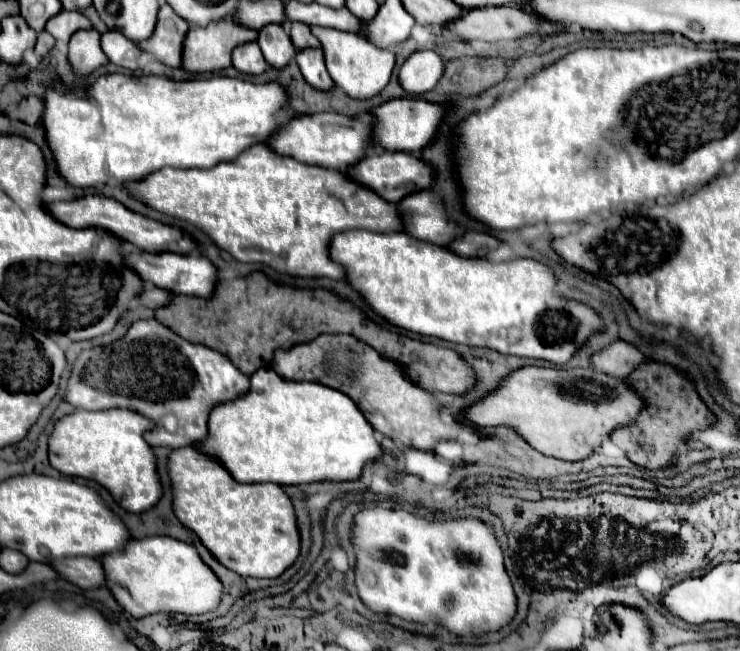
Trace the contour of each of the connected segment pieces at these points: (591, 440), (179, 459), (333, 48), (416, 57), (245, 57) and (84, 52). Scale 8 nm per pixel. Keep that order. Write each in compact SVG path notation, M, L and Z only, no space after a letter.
M530 365L506 375L492 393L468 405L462 415L476 427L510 427L528 445L544 455L562 461L582 461L602 439L610 437L612 429L632 423L638 417L642 405L644 401L618 377L610 377L592 369L548 369Z
M194 445L174 449L168 455L168 475L172 485L172 513L176 519L194 531L204 547L230 571L242 577L280 577L298 557L300 551L300 535L296 527L296 517L292 509L292 501L282 491L280 485L274 483L238 483L230 477L230 473L216 463L214 459L202 455Z
M312 27L312 33L322 43L322 51L326 55L326 67L328 67L330 77L350 97L370 99L388 85L392 69L394 69L394 55L390 51L376 47L374 43L370 43L368 39L364 39L360 35L330 29L330 27Z
M418 51L410 55L400 67L398 83L406 93L420 95L436 87L442 71L442 59L434 51Z
M258 43L238 45L232 53L232 65L240 73L248 73L248 75L260 75L268 67Z
M96 29L76 31L70 39L68 59L74 67L74 71L84 77L90 75L92 71L96 71L102 63L108 63L108 57L104 55L104 51L100 47L100 33Z

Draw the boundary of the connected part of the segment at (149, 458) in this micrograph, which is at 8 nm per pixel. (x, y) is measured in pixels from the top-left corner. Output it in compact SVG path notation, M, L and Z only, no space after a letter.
M128 409L84 411L62 417L52 427L48 439L48 461L54 469L70 477L84 477L102 485L118 505L130 513L144 513L156 505L162 495L156 475L156 457L142 433L152 429L152 421Z

